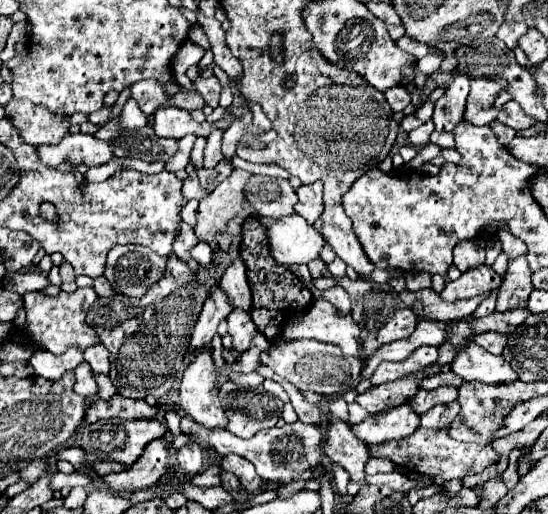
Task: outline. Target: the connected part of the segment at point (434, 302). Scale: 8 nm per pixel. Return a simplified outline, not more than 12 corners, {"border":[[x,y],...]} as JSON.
{"border":[[432,289],[402,291],[412,309],[422,301],[418,321],[462,319],[472,315],[488,295],[448,303]]}

